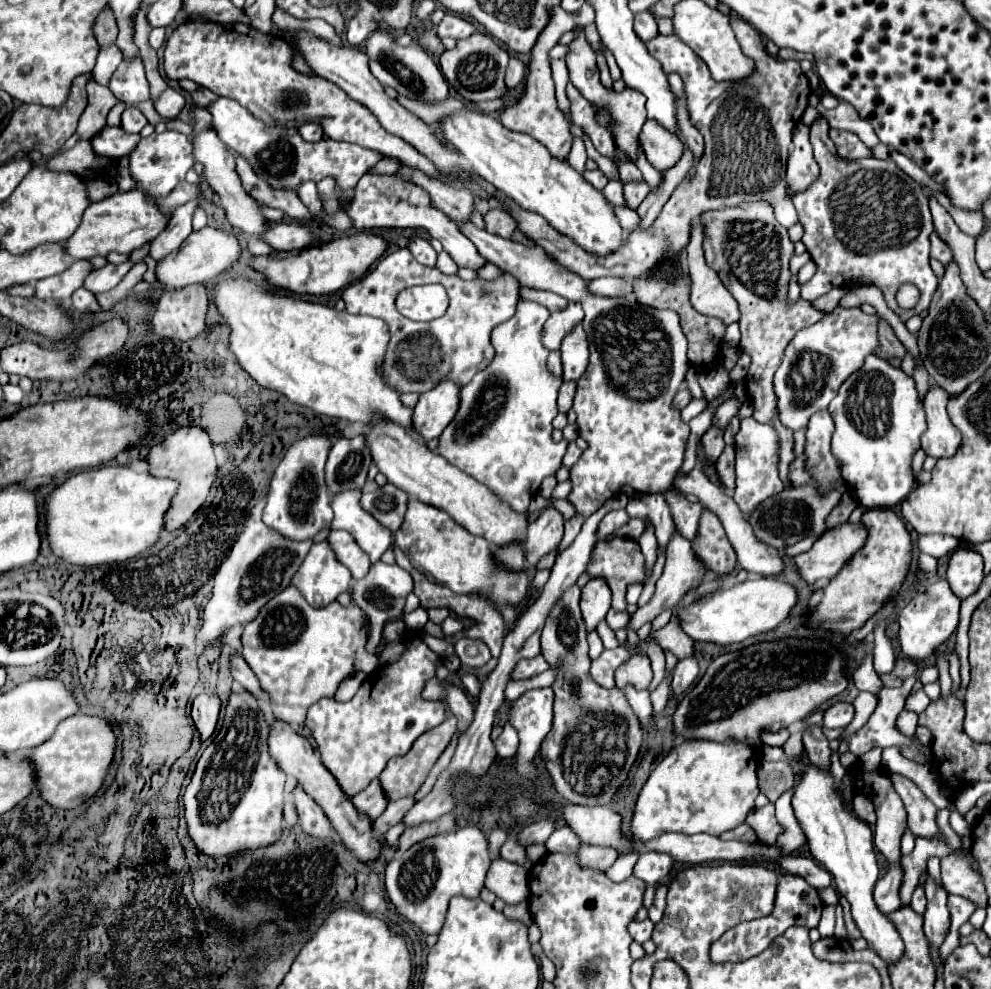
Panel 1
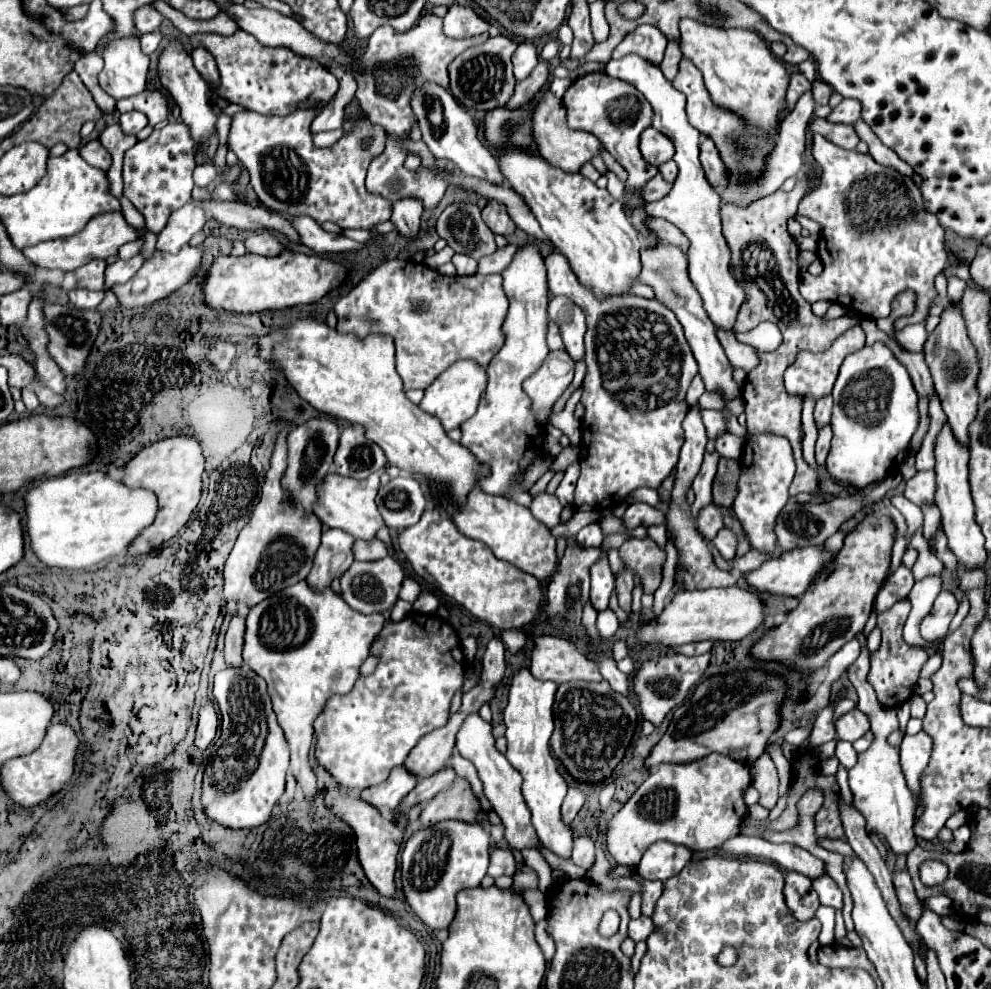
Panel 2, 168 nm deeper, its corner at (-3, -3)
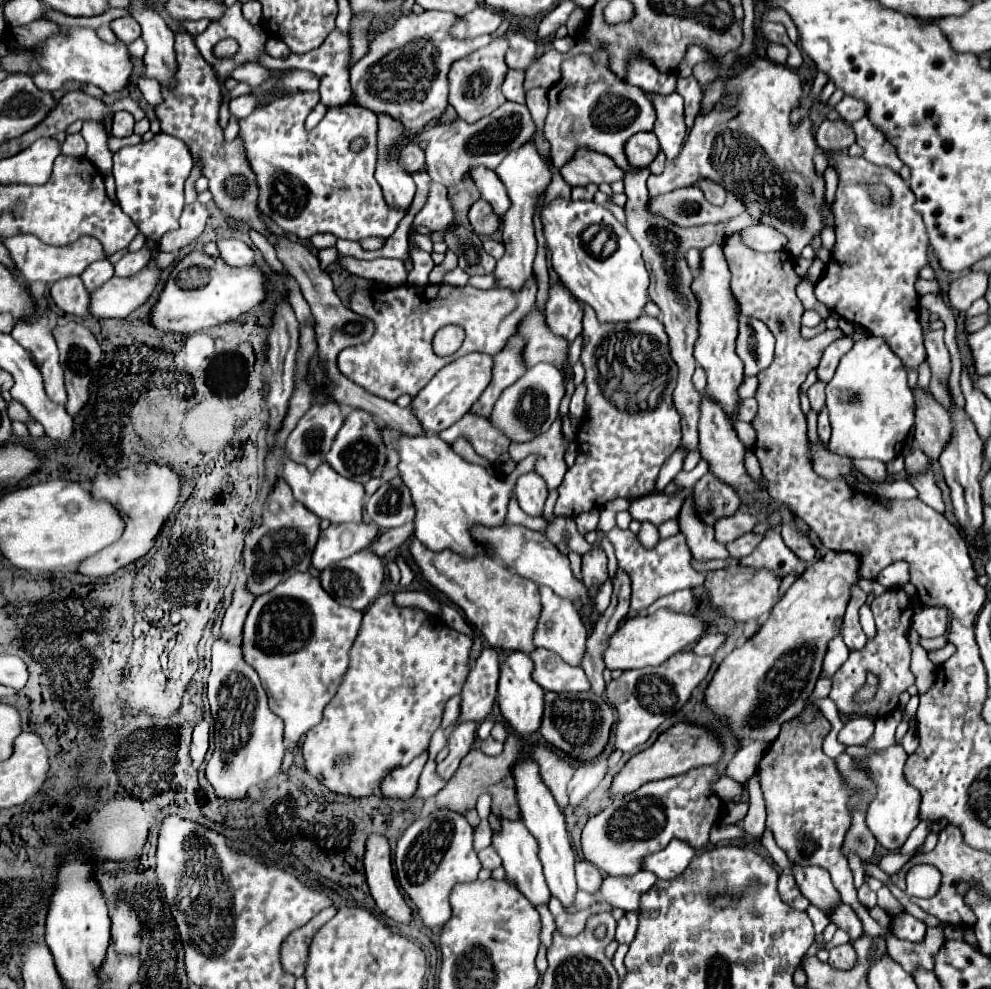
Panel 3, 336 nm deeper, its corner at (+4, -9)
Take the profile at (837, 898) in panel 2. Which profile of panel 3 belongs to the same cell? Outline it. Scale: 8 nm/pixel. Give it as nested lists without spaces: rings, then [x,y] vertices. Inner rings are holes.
[[[840,904],[840,906],[832,912],[830,920],[832,920],[838,928],[846,930],[852,942],[856,942],[860,936],[864,936],[862,922],[860,922],[860,918],[856,916],[856,912],[852,912],[852,908],[848,908],[848,904]]]

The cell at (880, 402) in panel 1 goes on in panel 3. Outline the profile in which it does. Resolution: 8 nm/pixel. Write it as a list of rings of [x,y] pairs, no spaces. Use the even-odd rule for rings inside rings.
[[[876,336],[856,340],[852,350],[842,356],[834,378],[826,384],[826,406],[830,410],[830,424],[832,424],[830,450],[840,456],[876,458],[880,462],[890,462],[902,452],[908,432],[914,424],[914,412],[916,412],[914,394],[908,386],[908,374],[902,360],[888,348],[886,340],[880,340]]]

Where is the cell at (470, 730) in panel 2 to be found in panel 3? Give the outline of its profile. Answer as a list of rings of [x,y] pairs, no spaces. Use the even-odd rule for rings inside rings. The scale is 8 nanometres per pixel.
[[[502,820],[502,830],[492,836],[492,846],[496,848],[498,856],[502,858],[502,866],[506,870],[506,878],[510,878],[516,884],[516,888],[534,906],[548,904],[550,902],[550,890],[548,890],[546,880],[544,880],[544,874],[542,874],[542,864],[540,864],[540,858],[538,858],[538,844],[530,836],[530,832],[524,826],[524,822],[522,820],[516,820],[516,822]]]

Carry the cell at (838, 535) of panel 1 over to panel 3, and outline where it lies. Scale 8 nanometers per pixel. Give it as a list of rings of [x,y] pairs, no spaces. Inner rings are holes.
[[[740,564],[726,566],[720,570],[710,570],[710,572],[706,572],[706,582],[704,582],[704,590],[710,596],[712,610],[728,620],[743,623],[743,634],[746,638],[752,637],[758,628],[768,620],[774,604],[780,600],[778,586],[780,586],[780,578],[774,576],[772,572],[768,572],[768,570],[756,572],[754,568],[746,568]]]

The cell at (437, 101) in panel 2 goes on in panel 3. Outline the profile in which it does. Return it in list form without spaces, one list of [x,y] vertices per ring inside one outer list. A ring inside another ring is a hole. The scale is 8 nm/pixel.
[[[474,168],[470,172],[470,176],[476,182],[476,186],[480,188],[482,198],[492,204],[494,212],[500,218],[504,218],[504,212],[510,208],[510,200],[508,200],[508,194],[506,194],[504,184],[496,176],[496,172],[494,170],[488,170],[488,168]]]

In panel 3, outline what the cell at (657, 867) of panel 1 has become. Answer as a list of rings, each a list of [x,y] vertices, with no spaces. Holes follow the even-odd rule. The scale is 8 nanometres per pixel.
[[[672,840],[664,850],[644,858],[644,870],[654,872],[662,880],[670,880],[682,874],[694,856],[696,850],[688,842]]]

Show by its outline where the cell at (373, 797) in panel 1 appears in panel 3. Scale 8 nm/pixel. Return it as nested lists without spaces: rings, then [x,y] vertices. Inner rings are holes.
[[[422,752],[422,754],[420,754],[418,758],[414,758],[406,768],[402,766],[402,768],[392,770],[392,772],[384,778],[384,782],[382,782],[382,786],[380,786],[382,796],[402,798],[402,800],[414,796],[414,792],[416,792],[416,788],[418,788],[418,778],[420,778],[420,772],[422,772],[426,760],[428,760],[428,752]]]

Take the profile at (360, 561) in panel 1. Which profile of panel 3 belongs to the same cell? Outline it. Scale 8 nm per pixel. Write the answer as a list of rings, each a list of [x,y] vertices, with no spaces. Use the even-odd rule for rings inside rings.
[[[404,524],[404,528],[390,528],[386,532],[382,532],[372,544],[370,550],[378,556],[384,556],[386,552],[402,546],[406,540],[412,538],[412,524]]]

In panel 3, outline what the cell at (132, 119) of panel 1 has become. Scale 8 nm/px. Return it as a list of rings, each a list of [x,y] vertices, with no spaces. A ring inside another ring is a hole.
[[[116,112],[114,118],[112,118],[112,134],[116,138],[124,138],[124,136],[130,136],[134,132],[134,118],[132,114],[128,112]]]

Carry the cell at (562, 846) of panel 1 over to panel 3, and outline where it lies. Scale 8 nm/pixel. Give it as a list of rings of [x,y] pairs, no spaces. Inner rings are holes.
[[[578,860],[576,862],[576,880],[578,880],[578,888],[588,892],[588,894],[596,894],[602,886],[602,880],[604,876],[600,874],[600,870],[586,862],[586,860]]]

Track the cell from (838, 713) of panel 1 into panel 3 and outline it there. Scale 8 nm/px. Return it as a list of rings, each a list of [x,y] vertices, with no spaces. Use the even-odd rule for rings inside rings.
[[[860,716],[846,722],[842,732],[838,734],[838,740],[846,746],[852,746],[852,744],[860,746],[860,744],[866,744],[872,738],[872,734],[874,734],[874,720]]]

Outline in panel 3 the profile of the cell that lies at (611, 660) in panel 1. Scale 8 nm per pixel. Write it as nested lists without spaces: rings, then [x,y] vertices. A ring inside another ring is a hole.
[[[538,648],[530,654],[534,660],[532,678],[550,692],[588,692],[590,682],[580,666],[570,666],[556,652]]]

